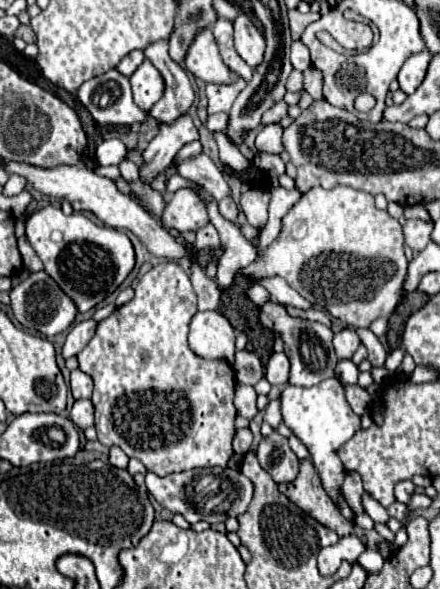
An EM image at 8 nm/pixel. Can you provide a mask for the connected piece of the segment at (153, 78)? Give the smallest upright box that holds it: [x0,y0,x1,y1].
[130,60,164,112]

